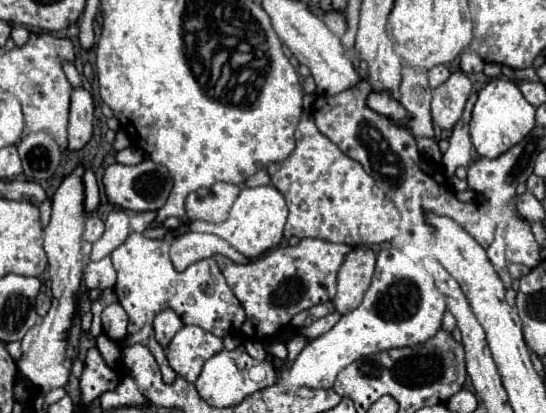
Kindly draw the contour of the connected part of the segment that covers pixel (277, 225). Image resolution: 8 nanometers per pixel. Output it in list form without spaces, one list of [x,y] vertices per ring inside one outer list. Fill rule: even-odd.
[[[266,184],[266,186],[256,186],[256,188],[244,186],[236,198],[232,210],[230,210],[230,216],[222,224],[208,224],[204,220],[192,220],[190,222],[186,218],[168,218],[162,226],[176,230],[182,224],[186,224],[188,230],[192,230],[192,232],[212,232],[212,234],[224,238],[226,242],[230,242],[246,258],[258,258],[264,252],[268,252],[280,244],[284,224],[286,224],[286,216],[288,216],[288,208],[286,208],[284,196],[272,184]]]

